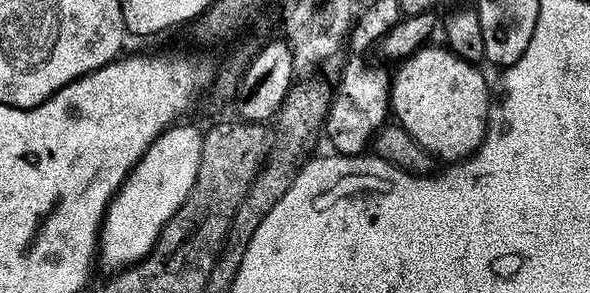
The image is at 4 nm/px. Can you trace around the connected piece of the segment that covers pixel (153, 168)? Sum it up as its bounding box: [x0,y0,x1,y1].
[98,122,204,270]

